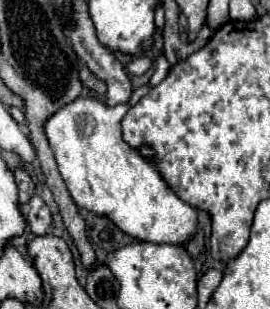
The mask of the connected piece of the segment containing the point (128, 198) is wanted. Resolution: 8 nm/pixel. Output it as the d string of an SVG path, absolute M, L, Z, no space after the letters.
M161 54L151 80L133 92L129 104L107 106L93 96L79 96L45 122L45 136L75 204L93 214L107 214L125 234L155 244L183 244L193 238L197 212L163 182L151 162L123 140L121 120L131 104L137 104L167 76L169 68L169 60Z

